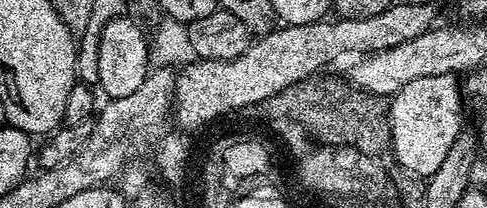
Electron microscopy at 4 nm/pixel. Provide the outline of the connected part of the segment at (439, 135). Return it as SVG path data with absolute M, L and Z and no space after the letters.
M433 74L429 78L417 78L417 82L409 82L394 96L390 97L387 109L389 130L391 131L391 148L396 162L404 172L416 177L432 176L441 166L445 154L449 154L449 146L457 142L460 132L464 131L463 104L465 96L456 77L452 74Z

